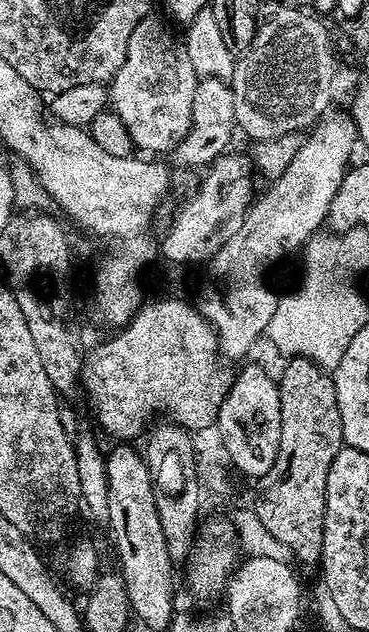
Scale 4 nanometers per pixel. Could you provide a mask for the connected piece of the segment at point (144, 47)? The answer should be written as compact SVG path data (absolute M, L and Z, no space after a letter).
M147 16L136 24L136 32L132 32L132 40L128 40L128 52L124 56L124 64L114 73L108 86L108 102L115 114L124 120L130 138L139 151L151 150L151 155L173 151L179 140L190 130L192 124L192 96L196 96L196 84L199 77L192 68L192 60L188 60L185 45L170 35L170 30L155 16Z

